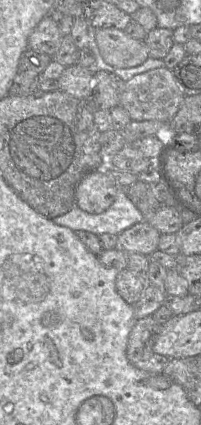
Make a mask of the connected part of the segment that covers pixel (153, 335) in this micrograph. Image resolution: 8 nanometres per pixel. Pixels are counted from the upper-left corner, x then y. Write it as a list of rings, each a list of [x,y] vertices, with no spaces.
[[[150,315],[135,321],[128,337],[126,355],[134,367],[151,374],[162,374],[170,359],[153,351],[160,327]]]

